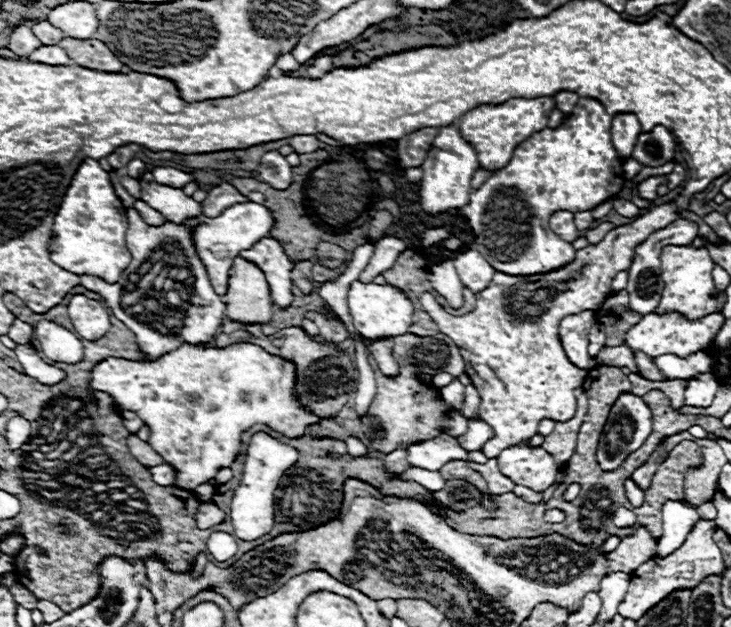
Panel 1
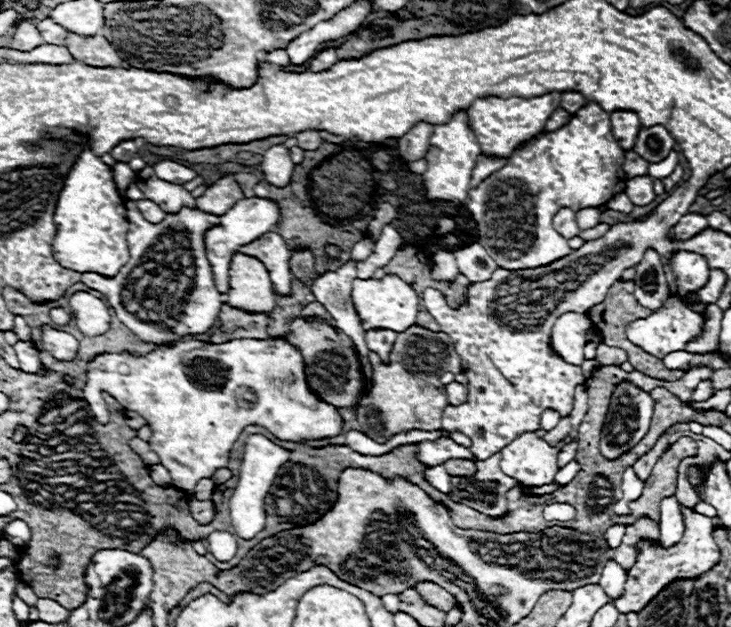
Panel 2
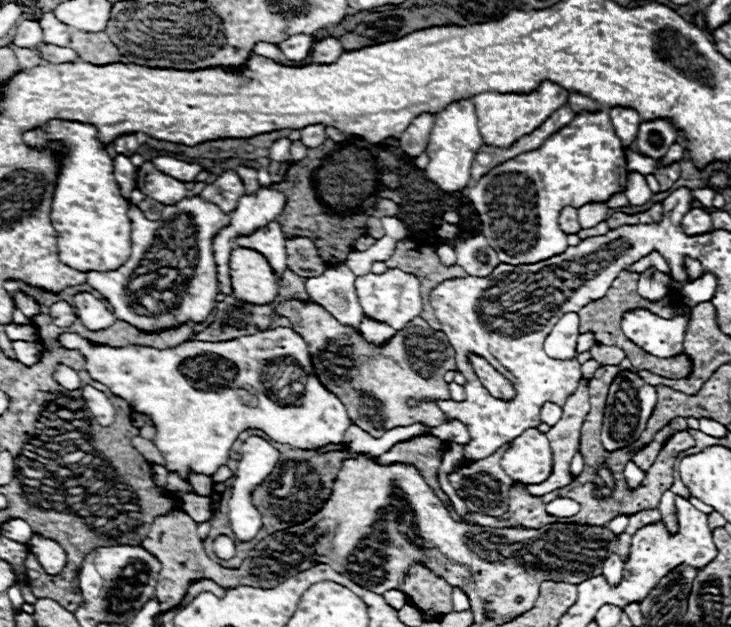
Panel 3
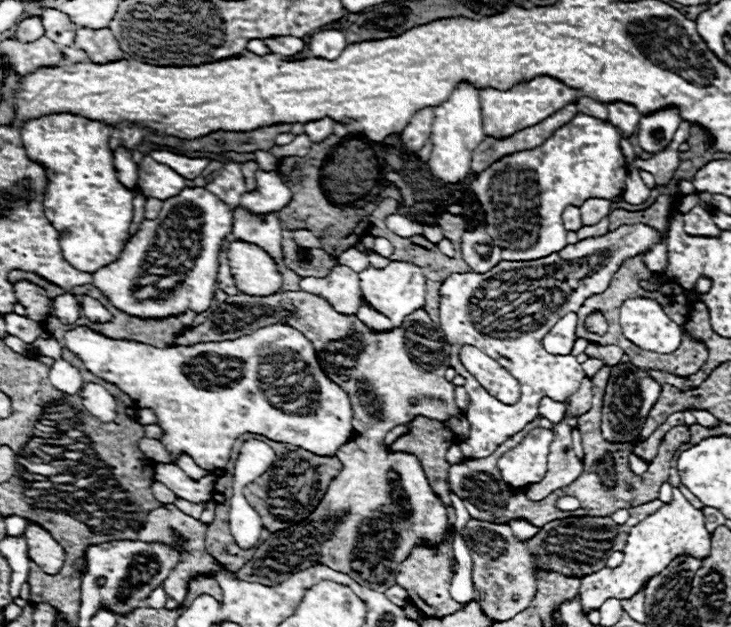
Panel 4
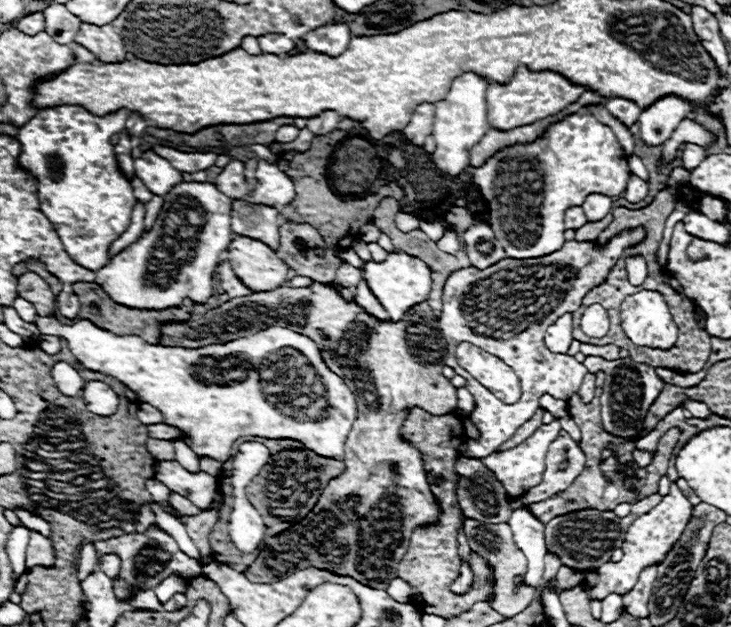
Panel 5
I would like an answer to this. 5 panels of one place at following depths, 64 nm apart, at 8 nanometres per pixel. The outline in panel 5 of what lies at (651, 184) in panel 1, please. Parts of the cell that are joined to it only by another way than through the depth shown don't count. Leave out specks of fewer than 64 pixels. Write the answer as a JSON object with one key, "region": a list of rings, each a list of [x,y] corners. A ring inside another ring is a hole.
{"region":[[[630,174],[622,198],[626,198],[628,202],[640,202],[646,198],[646,194],[648,194],[648,184],[644,180],[640,180],[638,176]]]}

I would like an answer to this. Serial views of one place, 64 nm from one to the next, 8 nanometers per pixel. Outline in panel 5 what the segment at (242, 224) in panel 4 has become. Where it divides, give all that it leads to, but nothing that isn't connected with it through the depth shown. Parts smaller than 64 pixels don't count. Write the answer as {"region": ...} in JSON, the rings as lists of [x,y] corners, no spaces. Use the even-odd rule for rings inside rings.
{"region":[[[244,200],[232,202],[232,232],[264,242],[272,250],[280,246],[278,210],[270,206],[252,206]]]}

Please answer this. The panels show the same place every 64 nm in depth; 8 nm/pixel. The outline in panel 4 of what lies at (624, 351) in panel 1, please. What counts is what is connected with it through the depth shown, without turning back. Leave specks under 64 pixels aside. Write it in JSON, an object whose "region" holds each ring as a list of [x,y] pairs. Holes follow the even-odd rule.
{"region":[[[590,344],[586,348],[586,354],[592,358],[602,360],[604,364],[618,364],[620,358],[624,356],[624,350],[620,350],[618,346],[600,346],[600,344]]]}

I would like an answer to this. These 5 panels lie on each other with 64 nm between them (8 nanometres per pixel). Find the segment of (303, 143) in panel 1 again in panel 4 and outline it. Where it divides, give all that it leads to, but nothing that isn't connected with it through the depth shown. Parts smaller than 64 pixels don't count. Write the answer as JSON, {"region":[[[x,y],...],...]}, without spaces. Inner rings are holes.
{"region":[[[324,118],[324,120],[316,120],[316,122],[308,122],[304,126],[304,132],[308,134],[310,142],[322,142],[324,138],[328,138],[332,134],[332,128],[334,128],[334,122],[330,118]]]}

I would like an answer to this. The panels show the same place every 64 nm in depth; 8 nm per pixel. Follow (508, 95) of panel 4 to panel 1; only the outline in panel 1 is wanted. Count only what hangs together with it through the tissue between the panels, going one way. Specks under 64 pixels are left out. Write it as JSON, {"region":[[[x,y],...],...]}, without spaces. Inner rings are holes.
{"region":[[[554,96],[512,98],[500,106],[480,106],[464,114],[458,124],[458,130],[466,142],[472,142],[480,166],[490,172],[496,172],[510,162],[516,144],[526,140],[530,134],[544,130],[552,110],[554,110]]]}

